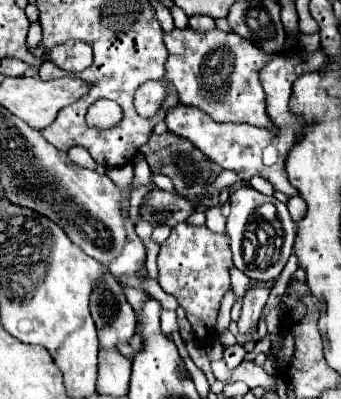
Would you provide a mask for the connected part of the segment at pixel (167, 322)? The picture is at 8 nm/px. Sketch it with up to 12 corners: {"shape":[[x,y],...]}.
{"shape":[[161,311],[162,331],[170,331],[179,332],[176,313]]}

